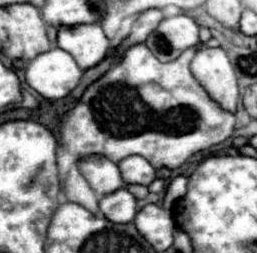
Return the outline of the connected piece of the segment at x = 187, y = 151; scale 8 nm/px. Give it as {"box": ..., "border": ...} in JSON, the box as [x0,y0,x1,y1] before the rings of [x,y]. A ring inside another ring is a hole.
{"box":[61,45,235,169],"border":[[[145,45],[125,51],[121,63],[87,87],[75,109],[61,125],[65,147],[75,157],[103,155],[113,163],[129,155],[145,157],[155,169],[177,169],[197,151],[209,149],[231,137],[235,115],[223,111],[193,79],[189,63],[195,47],[175,61],[161,63]]]}

